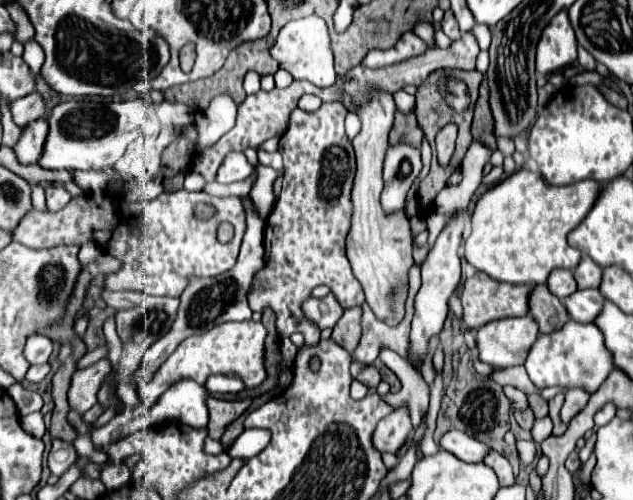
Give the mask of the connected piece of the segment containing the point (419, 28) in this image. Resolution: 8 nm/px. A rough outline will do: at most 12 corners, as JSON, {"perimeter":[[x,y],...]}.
{"perimeter":[[427,21],[413,27],[429,47],[433,47],[433,27]]}

